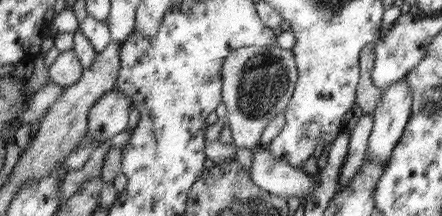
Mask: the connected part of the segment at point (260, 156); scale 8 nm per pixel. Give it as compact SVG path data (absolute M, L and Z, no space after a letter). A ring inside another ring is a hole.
M269 146L252 148L251 180L270 194L287 198L307 199L321 183L320 175L312 178L303 170L293 168L283 159L276 159Z

